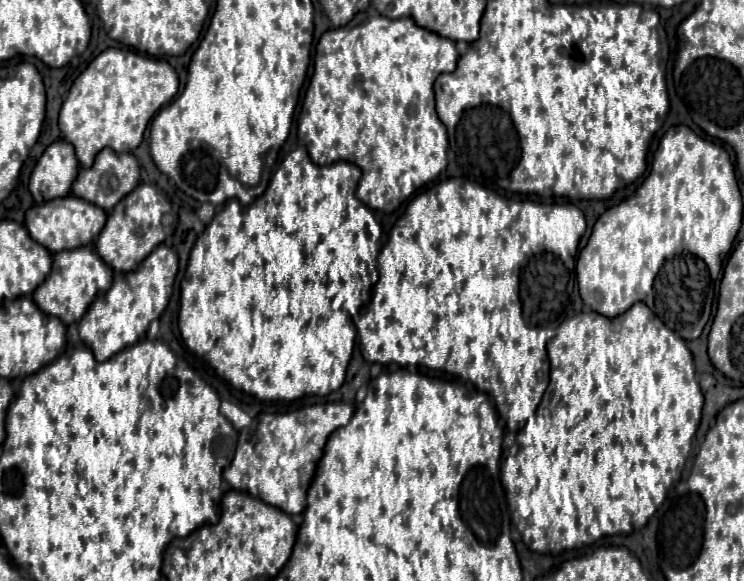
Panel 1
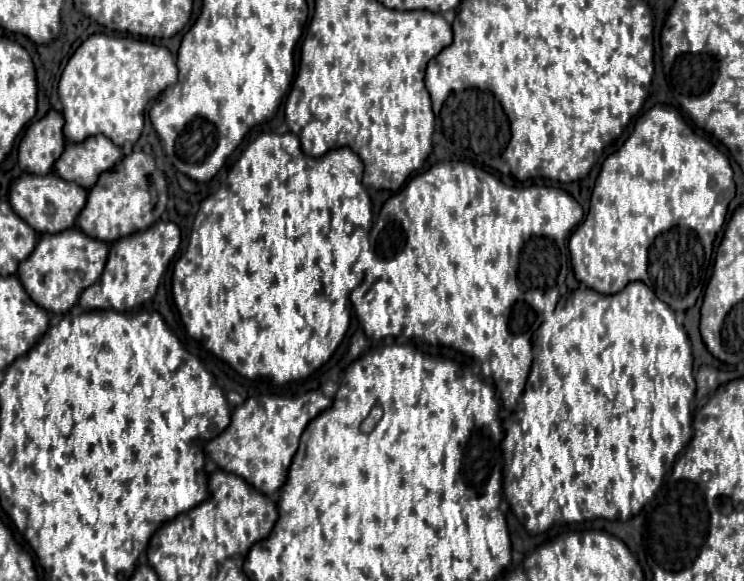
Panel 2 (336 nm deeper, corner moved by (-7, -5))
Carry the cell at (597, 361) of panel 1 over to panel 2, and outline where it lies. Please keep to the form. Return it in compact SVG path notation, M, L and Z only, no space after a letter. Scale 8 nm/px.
M633 281L631 285L623 287L619 293L613 295L603 295L587 287L575 289L567 296L563 309L547 317L543 325L537 329L537 333L533 334L533 365L527 377L527 385L523 389L523 401L515 409L515 413L503 421L503 427L507 429L507 435L503 439L503 459L505 459L503 495L511 505L513 513L521 519L525 529L529 529L531 533L541 533L555 523L579 523L579 521L599 519L599 517L613 519L613 521L627 521L629 517L637 515L639 509L645 503L649 503L657 493L657 489L661 487L661 481L665 473L673 467L677 453L681 453L687 441L691 441L693 431L691 431L689 403L693 395L695 395L695 379L693 379L693 359L691 359L689 339L683 327L677 323L673 309L667 303L659 301L647 285L643 285L641 281Z

